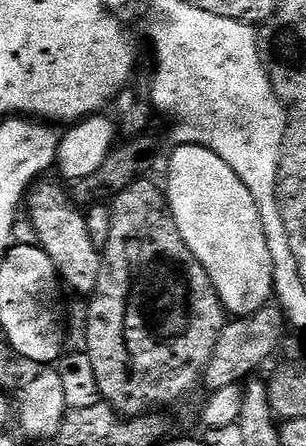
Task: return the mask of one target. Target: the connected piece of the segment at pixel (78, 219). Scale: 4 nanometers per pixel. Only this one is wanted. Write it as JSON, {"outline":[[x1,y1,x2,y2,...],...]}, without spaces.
{"outline":[[43,178,28,191,25,197,25,212,31,215,31,224,35,227,34,239,38,247,53,262,59,279,75,292,80,292,83,298,90,297,97,286,97,278,101,274,103,257,101,250,93,246,93,238,89,238,87,217,81,211,80,205,71,198,71,193,66,187]]}

